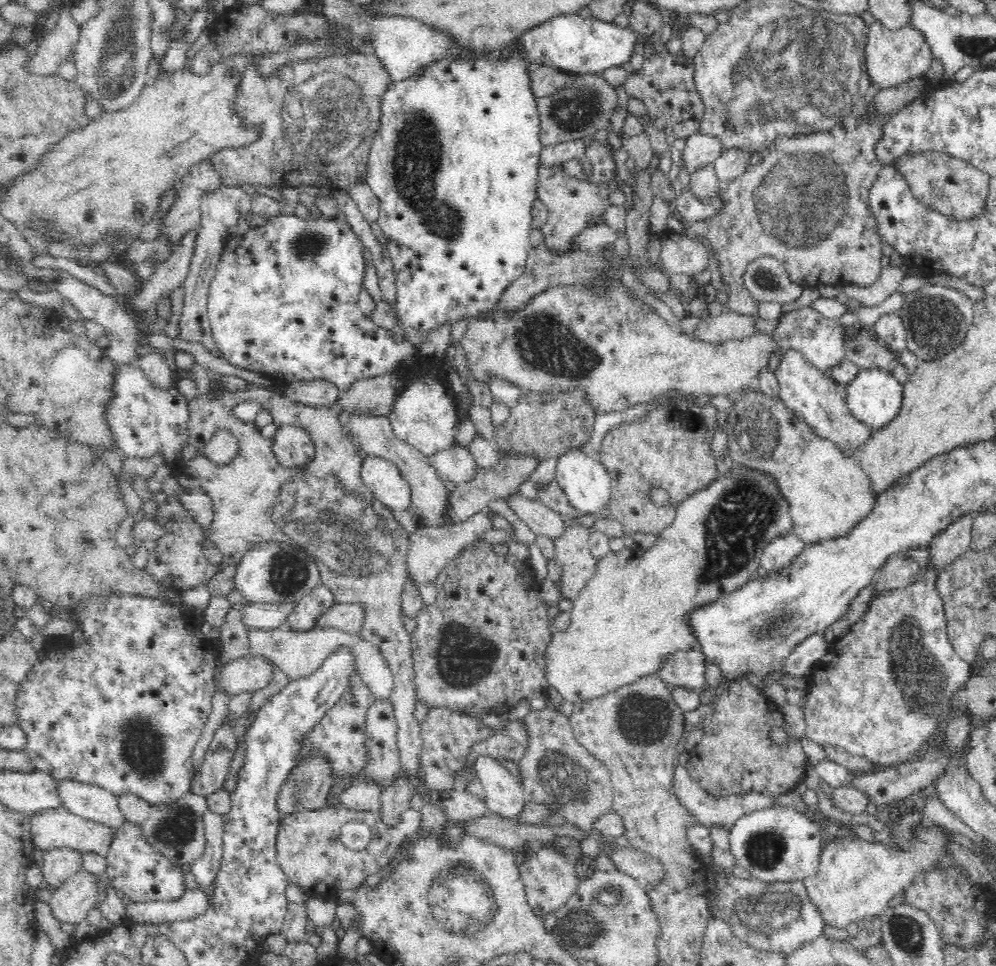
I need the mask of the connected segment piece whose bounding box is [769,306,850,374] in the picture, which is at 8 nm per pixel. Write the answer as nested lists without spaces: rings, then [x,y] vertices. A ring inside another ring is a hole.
[[[812,306],[802,307],[785,313],[773,331],[769,331],[783,352],[798,350],[817,370],[829,373],[845,358],[844,344],[850,335],[838,321],[827,318]]]

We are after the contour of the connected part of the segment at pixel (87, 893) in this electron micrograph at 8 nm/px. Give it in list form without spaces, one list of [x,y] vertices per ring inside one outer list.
[[[81,870],[68,878],[62,886],[52,889],[49,900],[54,918],[60,922],[77,924],[85,920],[87,914],[95,912],[98,878]]]

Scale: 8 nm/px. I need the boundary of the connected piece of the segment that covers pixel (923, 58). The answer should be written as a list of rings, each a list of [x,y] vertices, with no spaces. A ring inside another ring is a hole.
[[[878,19],[869,25],[865,53],[867,73],[870,74],[872,84],[878,86],[879,89],[896,86],[896,84],[902,84],[902,82],[906,82],[906,80],[925,79],[925,73],[928,68],[930,68],[933,59],[930,45],[927,43],[921,30],[918,30],[913,25],[909,25],[900,30],[890,30]]]

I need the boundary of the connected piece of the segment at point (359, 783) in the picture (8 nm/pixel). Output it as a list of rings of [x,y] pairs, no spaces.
[[[360,777],[349,783],[340,796],[341,804],[355,807],[360,811],[379,811],[382,786],[376,785],[374,781],[368,781]]]

